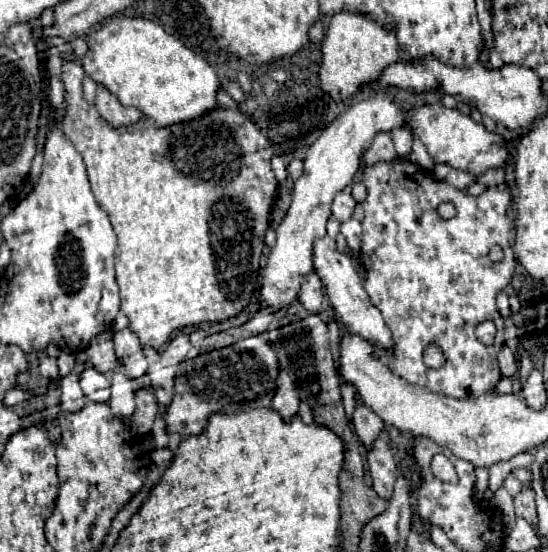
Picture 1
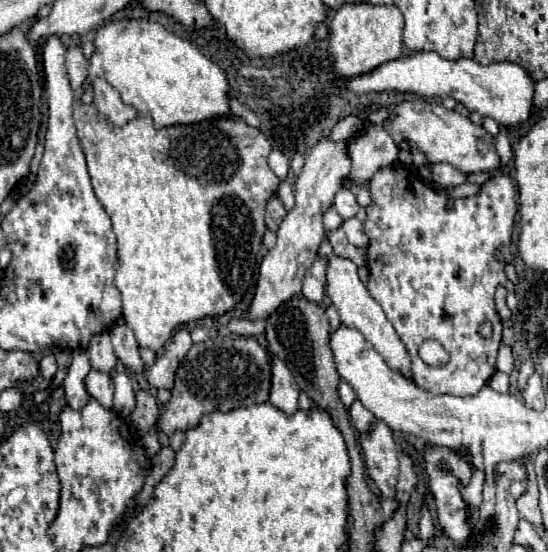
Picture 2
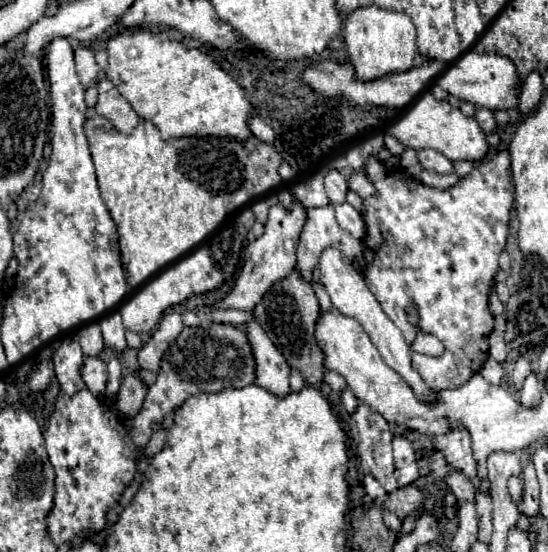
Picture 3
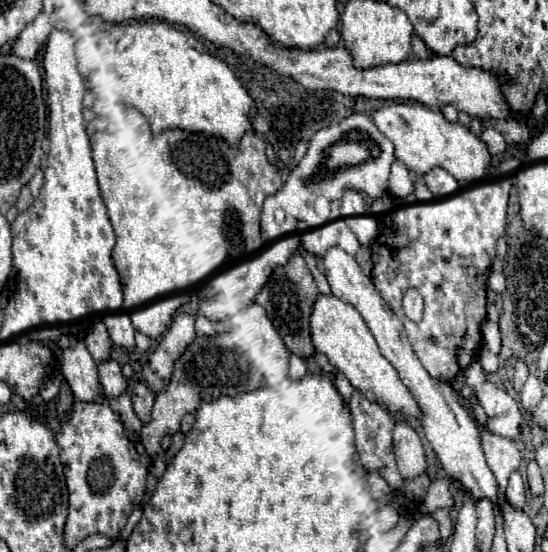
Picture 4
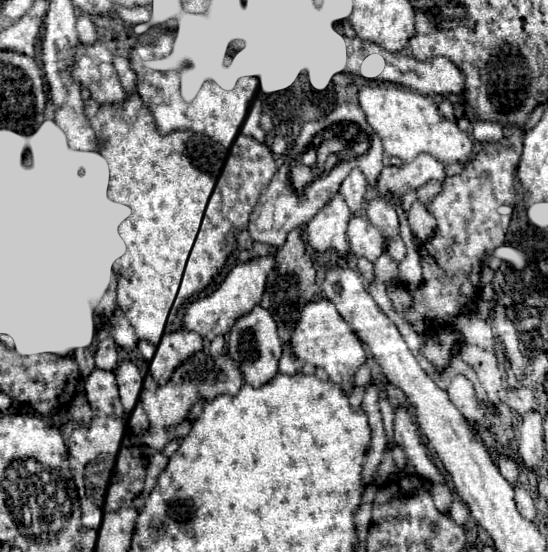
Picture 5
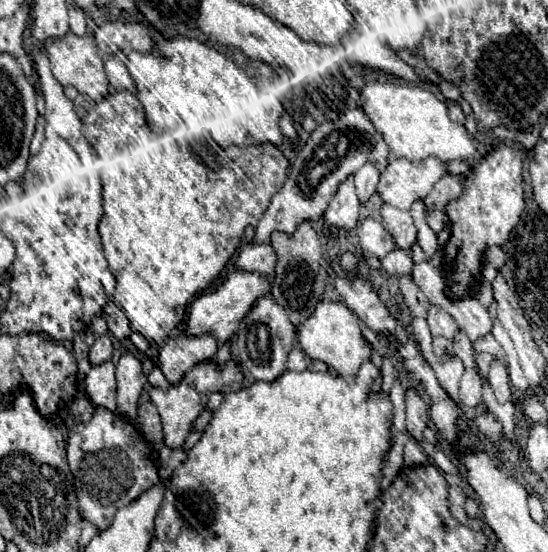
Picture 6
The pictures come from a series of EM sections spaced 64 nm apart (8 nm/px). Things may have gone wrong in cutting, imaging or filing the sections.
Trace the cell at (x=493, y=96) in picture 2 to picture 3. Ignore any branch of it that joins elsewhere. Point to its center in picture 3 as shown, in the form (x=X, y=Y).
(x=491, y=81)

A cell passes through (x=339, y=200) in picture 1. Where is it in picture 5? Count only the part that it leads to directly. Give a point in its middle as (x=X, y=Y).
(x=355, y=184)

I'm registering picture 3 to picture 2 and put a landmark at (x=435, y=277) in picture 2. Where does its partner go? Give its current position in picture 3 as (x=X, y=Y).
(x=429, y=269)

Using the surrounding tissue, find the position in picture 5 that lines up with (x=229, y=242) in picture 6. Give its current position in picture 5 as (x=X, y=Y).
(x=220, y=242)

